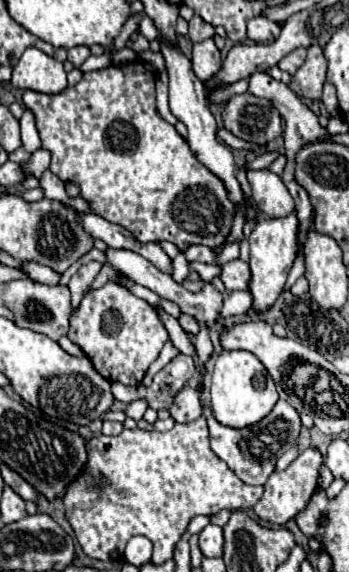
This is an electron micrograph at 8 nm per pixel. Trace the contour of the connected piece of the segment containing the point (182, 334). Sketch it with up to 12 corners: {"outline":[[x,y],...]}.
{"outline":[[155,305],[173,345],[183,355],[195,355],[193,343],[177,319]]}

